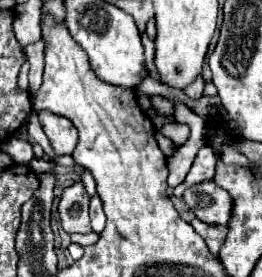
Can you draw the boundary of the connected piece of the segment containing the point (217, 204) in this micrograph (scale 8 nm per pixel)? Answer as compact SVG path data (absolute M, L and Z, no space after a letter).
M202 181L186 189L186 205L200 221L210 225L226 225L232 213L228 191L220 189L214 181Z

